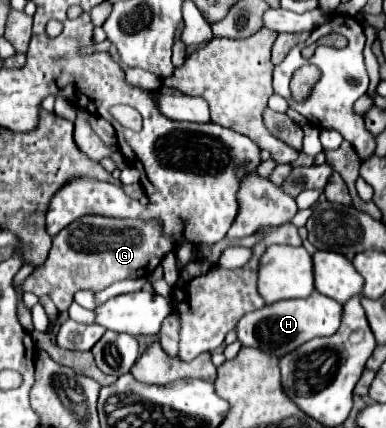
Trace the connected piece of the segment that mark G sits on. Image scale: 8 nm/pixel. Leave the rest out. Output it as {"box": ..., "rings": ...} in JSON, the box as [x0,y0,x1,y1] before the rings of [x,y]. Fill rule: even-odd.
{"box":[22,214,174,312],"rings":[[[86,214],[52,238],[46,261],[34,268],[22,284],[22,290],[34,292],[36,296],[50,296],[56,308],[66,312],[74,292],[100,292],[126,278],[148,278],[170,250],[174,250],[174,240],[162,232],[158,220],[126,220]]]}

